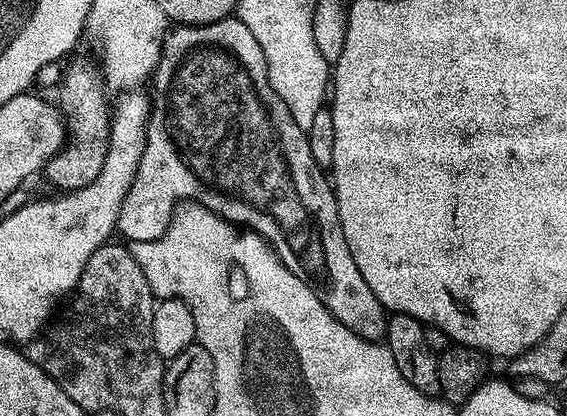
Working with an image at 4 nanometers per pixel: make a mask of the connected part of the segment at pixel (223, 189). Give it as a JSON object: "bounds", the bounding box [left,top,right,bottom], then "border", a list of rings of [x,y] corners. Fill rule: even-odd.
{"bounds":[118,16,388,342],"border":[[[235,16],[222,18],[213,24],[205,24],[204,26],[176,25],[174,28],[168,29],[163,39],[163,47],[159,52],[159,62],[155,66],[155,73],[149,79],[150,86],[150,114],[146,119],[146,134],[144,136],[145,152],[141,152],[141,164],[137,168],[133,184],[121,204],[118,233],[120,235],[123,233],[128,238],[126,241],[131,244],[157,240],[169,228],[171,219],[175,217],[177,209],[175,198],[183,198],[179,200],[203,206],[209,212],[219,214],[227,222],[234,222],[240,228],[246,228],[248,231],[260,234],[264,242],[270,245],[272,251],[279,255],[283,266],[298,272],[313,288],[313,292],[319,297],[321,304],[325,304],[325,308],[329,308],[329,312],[333,312],[333,316],[337,320],[341,320],[341,324],[345,324],[345,328],[349,328],[354,334],[370,342],[386,339],[388,311],[384,310],[381,300],[377,300],[377,296],[373,296],[373,288],[369,288],[369,284],[365,284],[365,276],[361,276],[361,272],[357,269],[357,263],[353,260],[353,252],[349,252],[349,244],[345,240],[345,232],[341,228],[341,216],[335,203],[332,183],[324,170],[313,160],[313,152],[309,152],[306,130],[295,123],[285,100],[281,100],[281,96],[277,96],[277,92],[273,92],[273,88],[269,84],[267,57],[265,52],[261,52],[261,44],[257,44],[257,36],[253,36],[253,32],[249,32],[249,28],[245,28],[245,24]]]}

